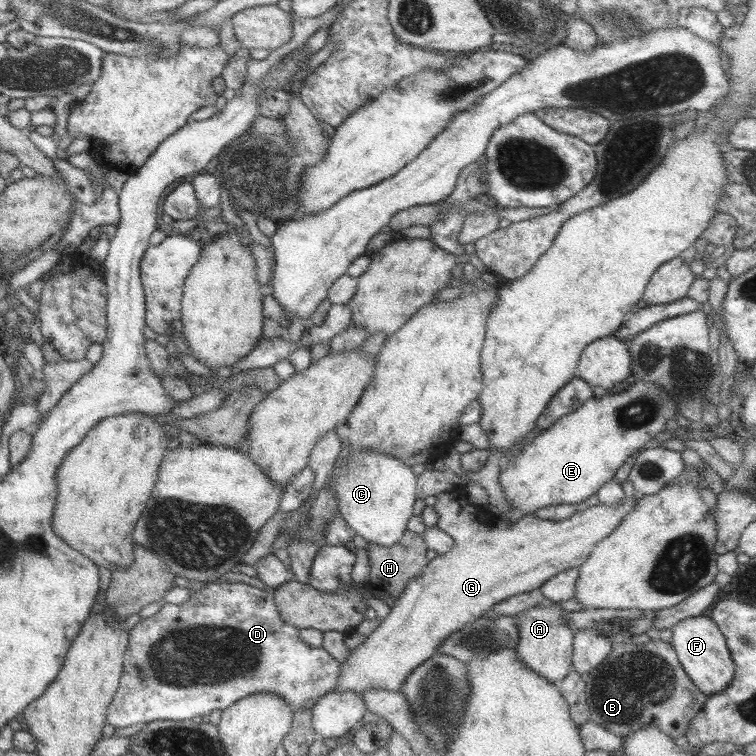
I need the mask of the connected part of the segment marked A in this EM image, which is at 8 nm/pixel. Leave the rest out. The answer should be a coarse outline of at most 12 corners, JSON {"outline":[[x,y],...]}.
{"outline":[[557,603],[513,617],[519,661],[549,683],[572,668]]}

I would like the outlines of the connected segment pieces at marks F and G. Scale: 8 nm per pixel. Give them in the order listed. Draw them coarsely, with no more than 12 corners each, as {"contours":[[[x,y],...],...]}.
{"contours":[[[709,618],[670,630],[676,659],[706,697],[725,690],[734,664]],[[643,495],[486,526],[427,560],[330,692],[397,690],[459,626],[578,567]]]}

